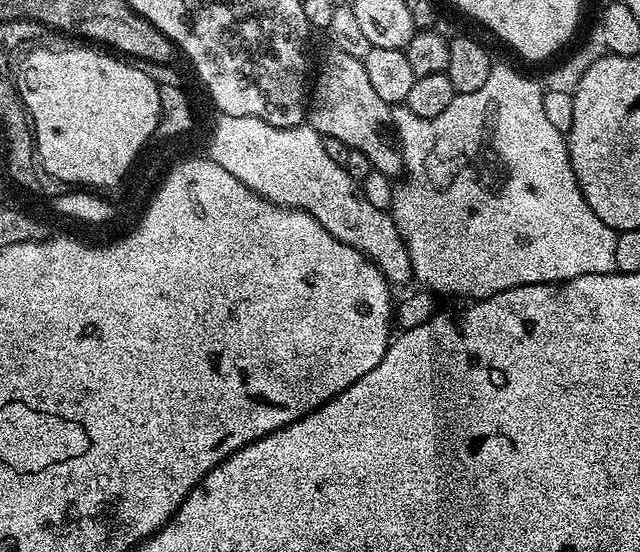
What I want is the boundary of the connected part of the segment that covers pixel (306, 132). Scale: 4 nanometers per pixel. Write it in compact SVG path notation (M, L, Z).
M220 114L216 127L212 130L212 139L208 142L207 157L214 164L226 168L234 180L238 180L254 193L262 195L275 206L287 206L289 210L304 210L330 232L342 244L350 244L360 253L365 254L376 266L389 283L413 281L410 254L406 252L402 236L394 224L391 213L374 208L370 200L366 200L361 187L352 179L342 166L334 164L322 148L322 136L314 127L307 124L290 128L274 128L266 124L266 120L258 120L254 116L230 116Z

